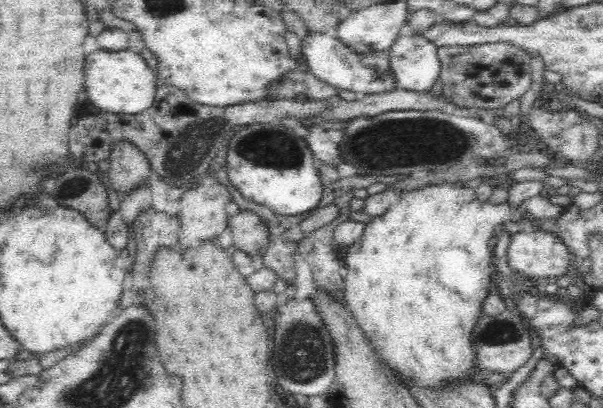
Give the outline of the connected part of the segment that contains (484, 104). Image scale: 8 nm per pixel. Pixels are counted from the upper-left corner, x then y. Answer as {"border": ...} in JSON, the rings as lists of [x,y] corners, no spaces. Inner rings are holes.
{"border":[[[510,43],[442,46],[437,47],[437,54],[441,63],[439,79],[443,95],[457,107],[496,111],[514,99],[520,99],[532,85],[530,52]]]}

